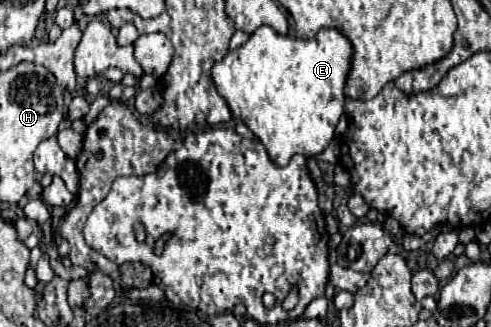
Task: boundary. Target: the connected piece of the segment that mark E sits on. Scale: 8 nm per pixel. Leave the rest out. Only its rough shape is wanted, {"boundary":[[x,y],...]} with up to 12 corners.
{"boundary":[[258,27],[212,67],[284,167],[344,113],[352,45]]}

